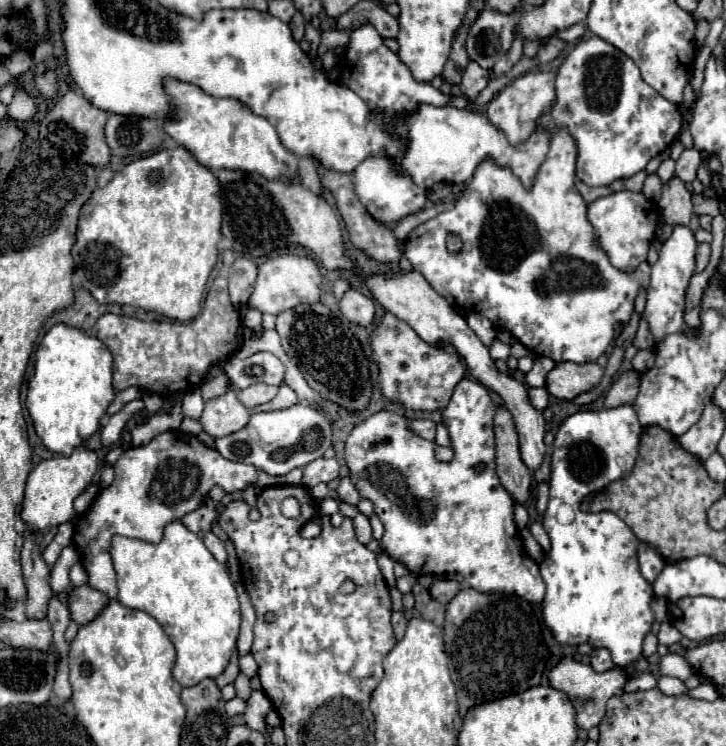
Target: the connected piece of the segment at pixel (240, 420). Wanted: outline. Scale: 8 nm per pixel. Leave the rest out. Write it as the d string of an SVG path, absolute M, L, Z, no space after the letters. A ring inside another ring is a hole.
M229 390L223 396L205 402L201 424L209 436L221 438L247 426L249 416L249 410L239 402L237 394Z

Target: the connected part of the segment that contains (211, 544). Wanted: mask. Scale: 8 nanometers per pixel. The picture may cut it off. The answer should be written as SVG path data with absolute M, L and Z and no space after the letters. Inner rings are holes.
M207 532L205 536L203 536L203 542L205 542L205 546L209 548L209 552L219 560L219 562L225 562L227 560L227 552L225 552L225 544L213 534L213 532Z

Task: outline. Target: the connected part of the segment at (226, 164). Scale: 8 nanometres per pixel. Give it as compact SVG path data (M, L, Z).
M167 80L165 88L173 96L173 104L177 108L173 120L165 122L165 130L179 146L187 148L199 164L213 172L243 170L257 172L267 180L299 180L299 158L285 150L277 136L277 130L265 118L255 116L237 100L213 98L209 94L203 94L203 90L193 84Z

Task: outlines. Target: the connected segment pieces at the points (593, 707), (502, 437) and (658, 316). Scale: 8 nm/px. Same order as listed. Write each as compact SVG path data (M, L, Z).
M559 658L559 662L549 670L547 678L555 690L561 690L567 694L567 698L571 700L571 704L575 708L577 726L583 730L589 730L601 722L601 718L605 716L607 700L611 696L623 694L623 686L627 682L625 672L621 668L613 668L607 672L595 672L591 666L575 662L573 658Z
M497 406L495 414L495 456L497 476L511 498L523 504L531 494L533 474L527 470L519 456L519 442L511 412L505 406Z
M675 226L673 234L663 242L659 260L651 266L651 280L647 290L647 306L643 312L643 318L649 322L653 338L659 342L667 334L673 332L687 332L683 324L683 310L685 310L685 288L689 284L689 278L695 270L695 232L689 226Z

